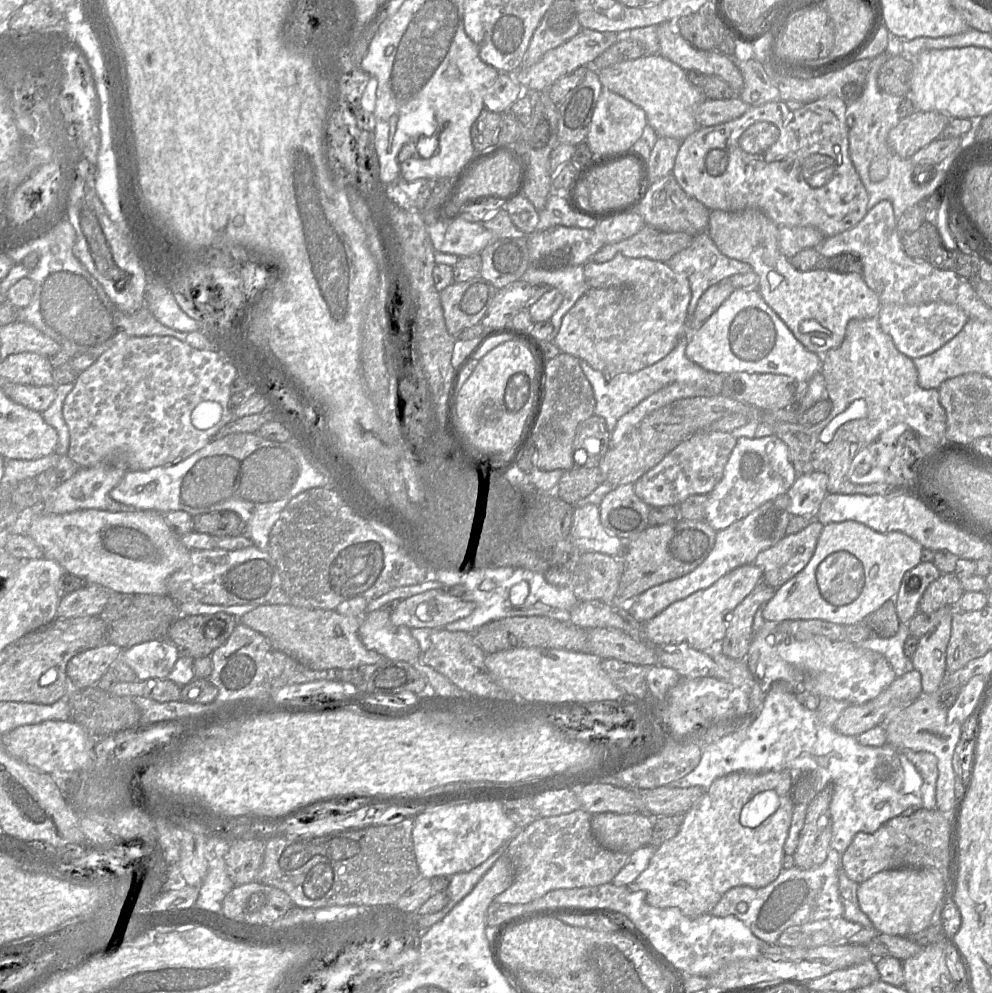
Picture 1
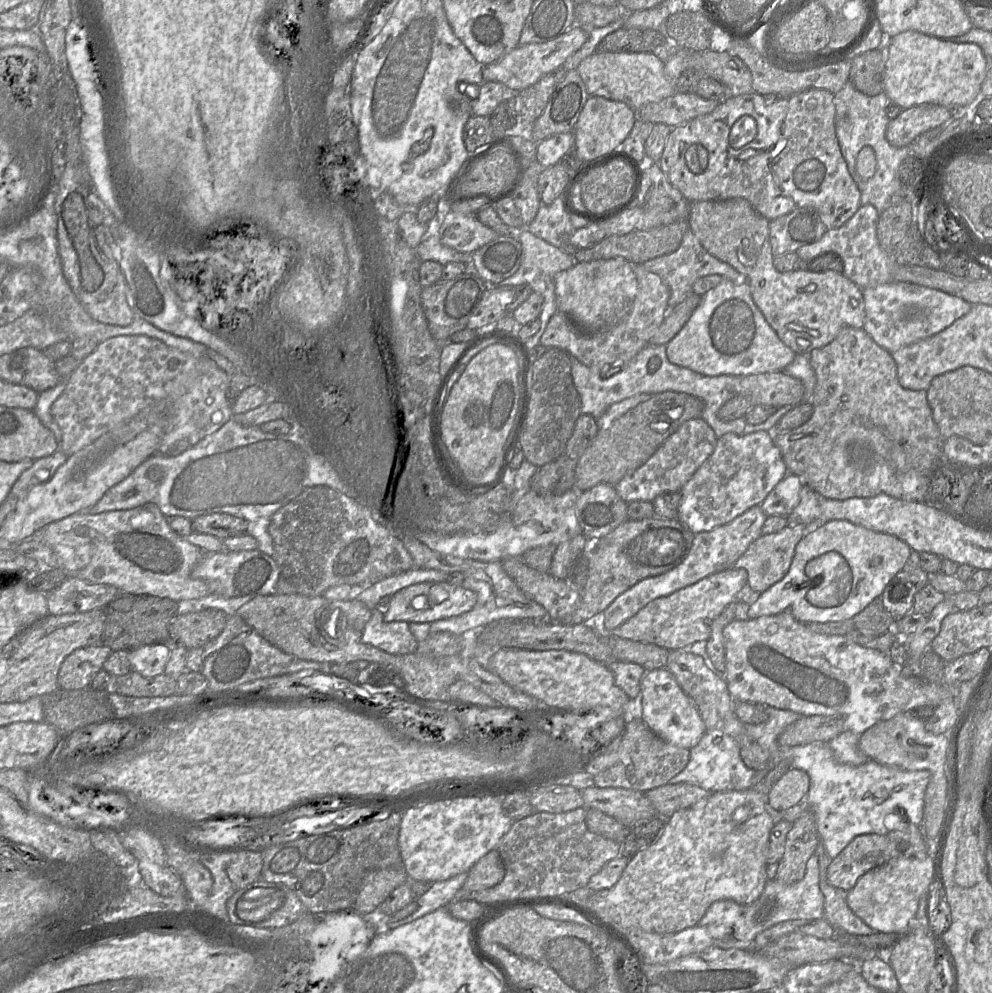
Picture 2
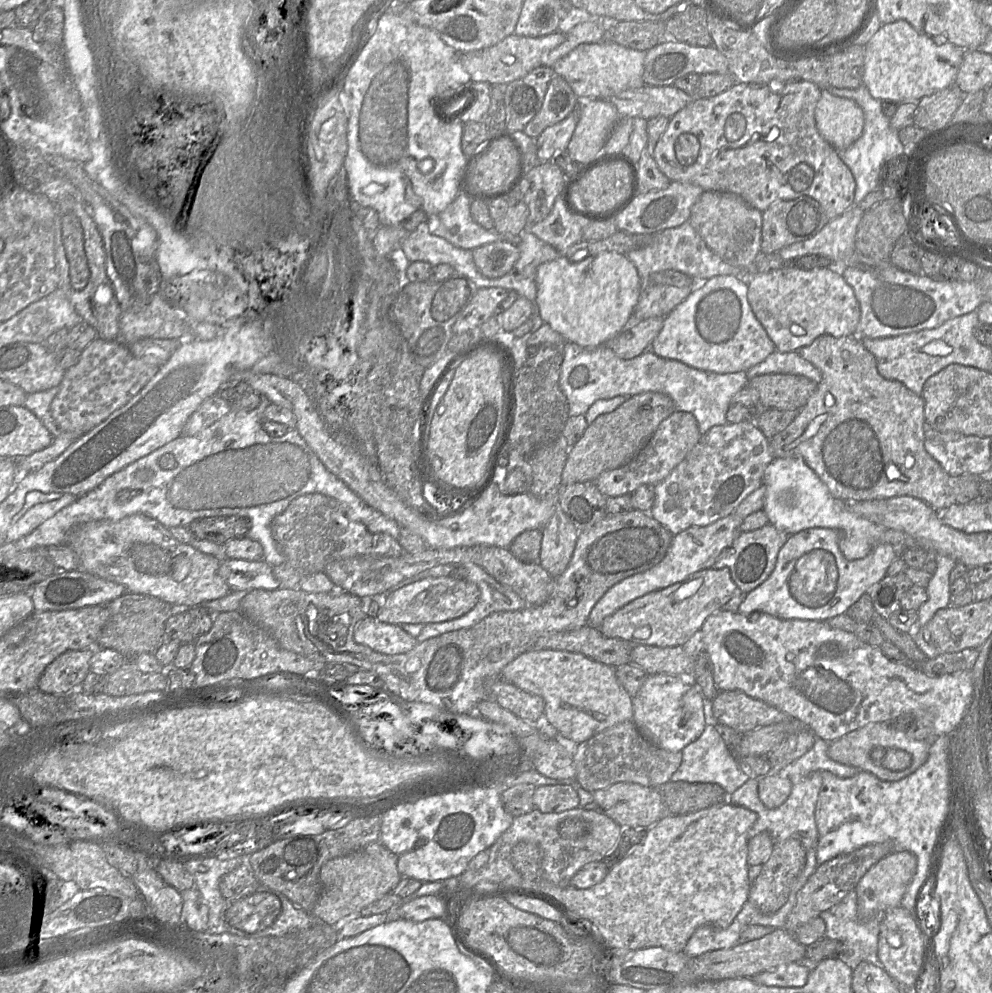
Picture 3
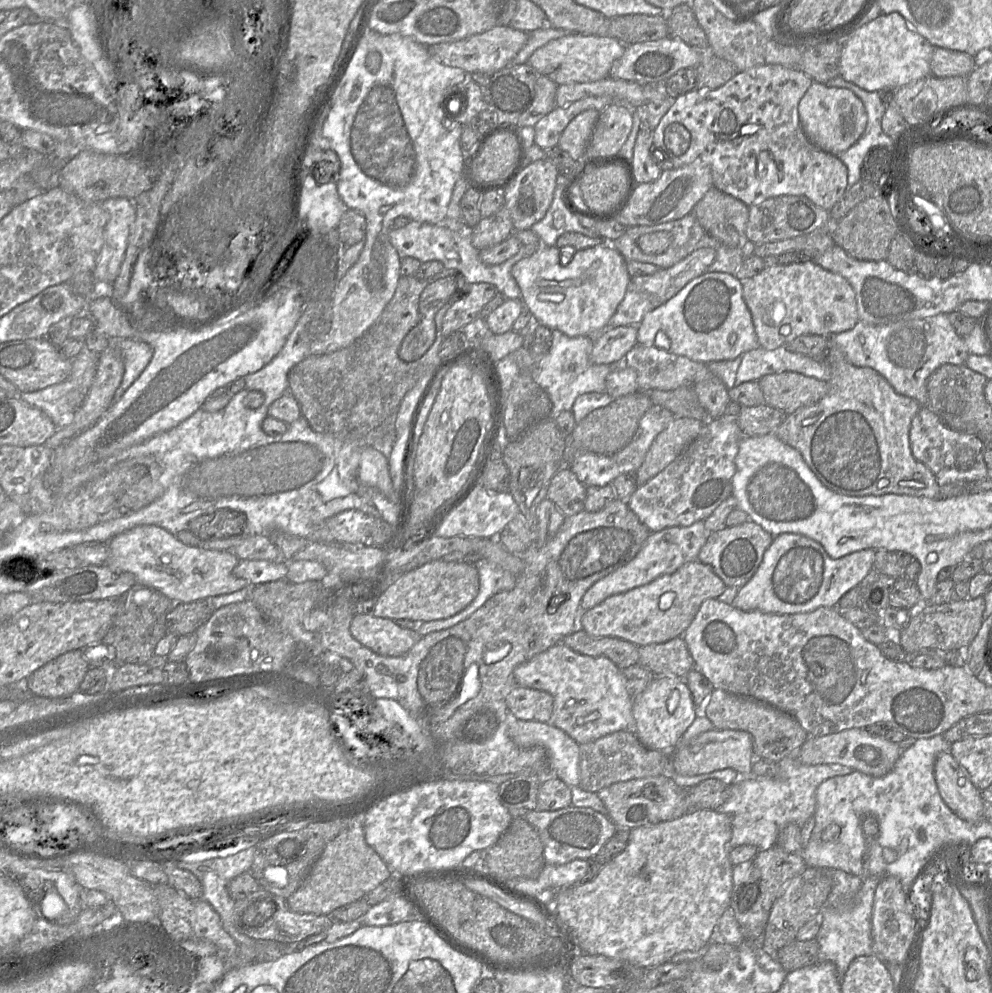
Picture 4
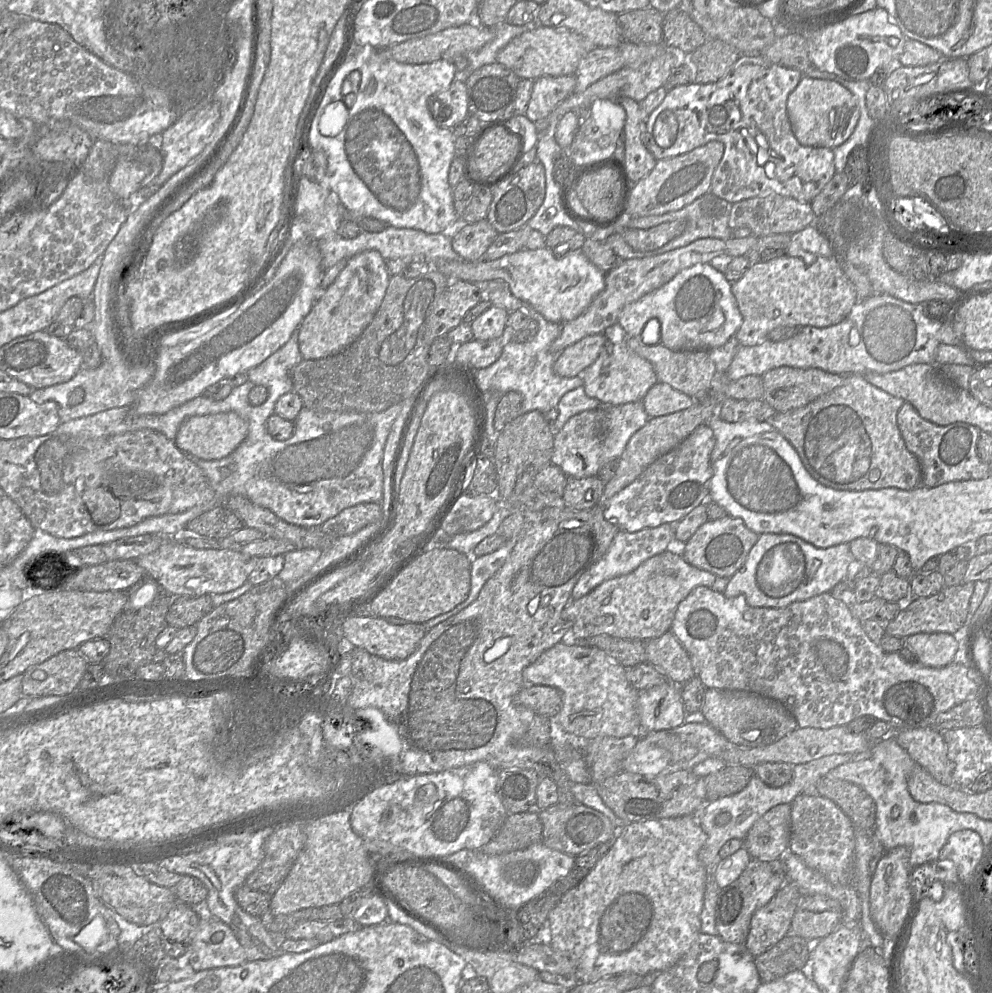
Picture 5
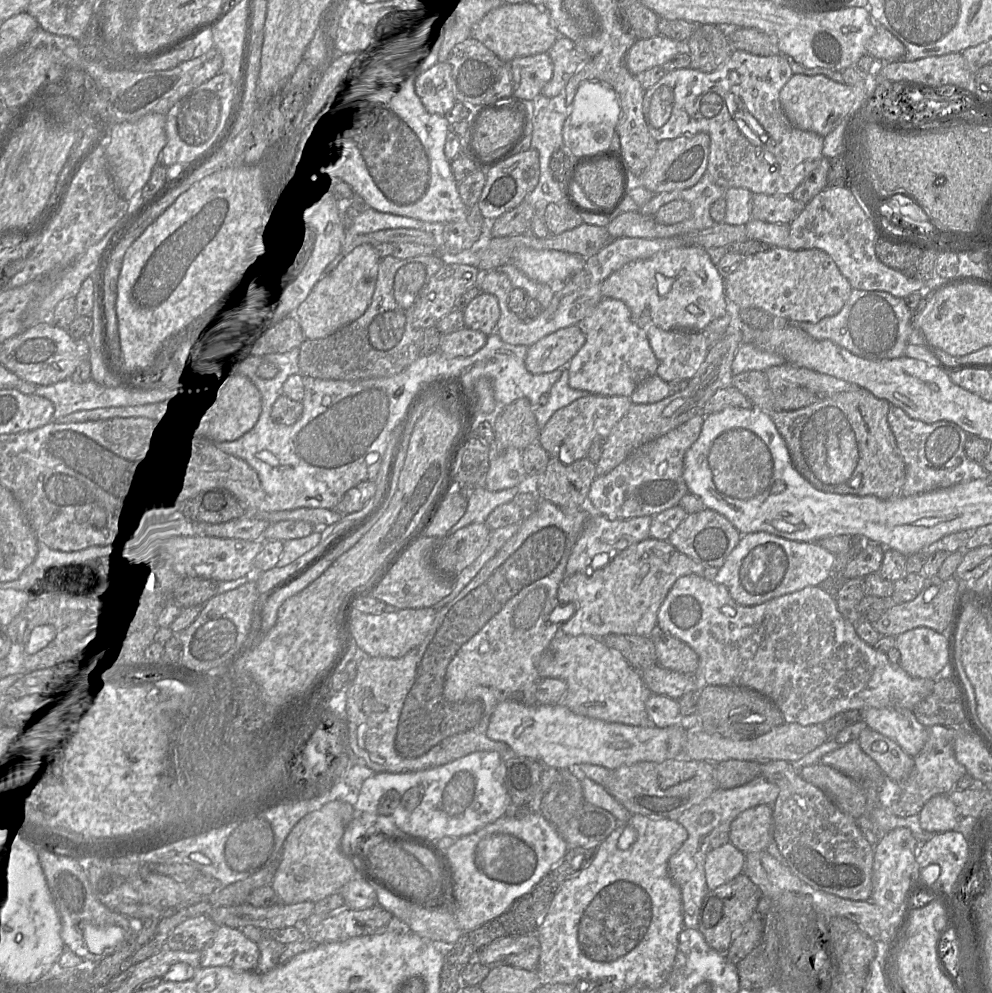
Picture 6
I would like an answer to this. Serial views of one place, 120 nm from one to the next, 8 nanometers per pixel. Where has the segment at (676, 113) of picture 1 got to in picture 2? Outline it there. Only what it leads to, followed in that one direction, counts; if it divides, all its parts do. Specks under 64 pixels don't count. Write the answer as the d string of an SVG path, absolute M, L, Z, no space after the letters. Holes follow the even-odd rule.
M596 52L577 67L590 96L602 96L627 104L635 111L646 104L660 102L677 90L665 74L664 61L653 52Z

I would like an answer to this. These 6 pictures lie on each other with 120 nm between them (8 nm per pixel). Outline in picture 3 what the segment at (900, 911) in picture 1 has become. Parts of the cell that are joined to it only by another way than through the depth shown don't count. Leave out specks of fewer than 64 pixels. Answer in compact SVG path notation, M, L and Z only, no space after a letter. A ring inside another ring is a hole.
M896 852L882 858L873 865L855 887L857 895L858 919L869 921L882 917L887 910L901 905L906 887L916 871L917 860L910 852Z

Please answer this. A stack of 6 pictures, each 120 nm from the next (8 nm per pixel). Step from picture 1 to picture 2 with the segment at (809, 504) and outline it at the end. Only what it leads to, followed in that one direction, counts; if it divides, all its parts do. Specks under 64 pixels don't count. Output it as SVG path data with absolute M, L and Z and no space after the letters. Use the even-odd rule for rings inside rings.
M789 473L759 506L767 516L784 515L787 517L798 505L803 485L804 482L798 475Z

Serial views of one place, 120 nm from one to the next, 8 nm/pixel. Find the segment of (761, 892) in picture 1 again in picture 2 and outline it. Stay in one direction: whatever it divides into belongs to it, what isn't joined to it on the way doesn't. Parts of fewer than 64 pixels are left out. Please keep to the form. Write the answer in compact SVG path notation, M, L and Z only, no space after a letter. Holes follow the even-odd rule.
M812 855L806 865L806 872L802 880L785 885L775 879L768 880L760 897L749 905L740 905L733 900L719 900L714 902L699 921L698 925L705 927L714 940L714 946L723 950L743 949L754 950L755 937L764 930L790 920L817 920L824 916L824 896L819 887L820 870L817 855Z

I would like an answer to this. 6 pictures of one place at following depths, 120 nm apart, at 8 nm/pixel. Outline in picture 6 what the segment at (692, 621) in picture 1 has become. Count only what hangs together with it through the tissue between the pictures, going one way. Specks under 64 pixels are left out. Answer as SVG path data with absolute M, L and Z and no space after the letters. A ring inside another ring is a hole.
M648 538L632 544L615 555L607 565L587 573L574 573L565 576L561 581L557 599L563 613L568 612L568 604L572 604L573 613L569 620L565 620L559 629L565 636L590 636L602 640L609 635L652 636L659 629L657 617L659 609L673 587L682 576L703 576L704 567L687 555L679 552L668 541Z

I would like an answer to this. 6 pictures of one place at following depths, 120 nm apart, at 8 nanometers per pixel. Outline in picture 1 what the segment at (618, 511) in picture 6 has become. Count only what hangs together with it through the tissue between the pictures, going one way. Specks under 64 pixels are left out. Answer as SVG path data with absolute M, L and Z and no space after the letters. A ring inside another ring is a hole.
M776 435L740 437L725 465L722 479L708 494L704 520L716 531L723 530L763 503L786 493L796 478L788 447Z

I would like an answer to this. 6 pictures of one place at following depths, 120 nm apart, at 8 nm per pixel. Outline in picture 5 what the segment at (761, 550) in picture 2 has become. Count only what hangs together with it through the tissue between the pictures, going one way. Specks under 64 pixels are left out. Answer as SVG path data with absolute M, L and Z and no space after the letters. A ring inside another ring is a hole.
M727 516L721 519L708 520L685 543L675 541L670 550L682 555L686 561L699 569L712 572L717 576L730 578L743 567L759 536L751 531L741 518Z

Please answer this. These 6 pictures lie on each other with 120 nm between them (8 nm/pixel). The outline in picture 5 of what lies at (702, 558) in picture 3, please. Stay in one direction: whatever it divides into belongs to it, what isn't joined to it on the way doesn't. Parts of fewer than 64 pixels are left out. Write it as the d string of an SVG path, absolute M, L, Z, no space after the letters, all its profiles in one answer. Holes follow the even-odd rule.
M662 524L638 532L619 530L605 555L585 572L572 590L572 599L580 599L604 581L633 572L647 559L672 549L675 542L675 524Z

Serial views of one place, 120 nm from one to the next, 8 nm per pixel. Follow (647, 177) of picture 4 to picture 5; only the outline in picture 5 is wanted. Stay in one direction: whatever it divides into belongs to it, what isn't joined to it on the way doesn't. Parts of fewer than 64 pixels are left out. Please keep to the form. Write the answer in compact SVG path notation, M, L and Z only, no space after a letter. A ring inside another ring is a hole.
M629 97L617 99L624 108L626 120L623 129L625 145L624 164L630 181L635 184L646 177L657 160L646 148L647 115L639 102Z

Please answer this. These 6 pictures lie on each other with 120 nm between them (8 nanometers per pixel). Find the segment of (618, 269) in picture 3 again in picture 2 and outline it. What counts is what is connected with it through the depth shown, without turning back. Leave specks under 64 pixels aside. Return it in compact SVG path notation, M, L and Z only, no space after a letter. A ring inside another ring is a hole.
M614 257L610 259L592 260L589 262L578 262L571 268L557 273L554 277L557 310L568 315L577 326L585 331L599 331L616 325L629 313L638 292L638 281L633 270L633 264L638 263L630 263L622 257Z

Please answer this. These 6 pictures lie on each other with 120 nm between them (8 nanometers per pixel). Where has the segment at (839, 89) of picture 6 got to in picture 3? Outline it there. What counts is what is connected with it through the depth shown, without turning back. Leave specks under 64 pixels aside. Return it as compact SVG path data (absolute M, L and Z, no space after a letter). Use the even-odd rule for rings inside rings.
M821 89L815 108L815 124L819 134L836 150L852 146L862 135L864 112L853 100L834 96Z

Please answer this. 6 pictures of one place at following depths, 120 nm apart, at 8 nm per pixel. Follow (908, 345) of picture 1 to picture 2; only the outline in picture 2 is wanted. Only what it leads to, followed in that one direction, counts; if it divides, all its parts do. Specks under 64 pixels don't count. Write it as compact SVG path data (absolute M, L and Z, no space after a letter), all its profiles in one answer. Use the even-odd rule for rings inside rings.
M894 281L862 291L866 313L863 329L890 353L941 332L972 308L960 297L905 282Z

